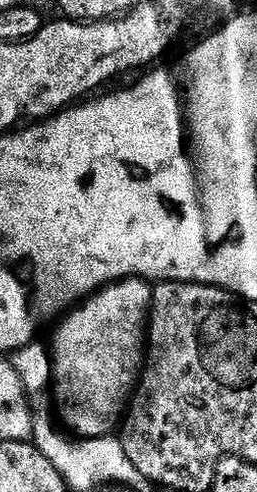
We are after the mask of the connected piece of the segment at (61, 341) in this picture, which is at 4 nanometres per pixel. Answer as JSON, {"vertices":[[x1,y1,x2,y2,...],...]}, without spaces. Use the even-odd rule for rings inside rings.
{"vertices":[[124,278,111,289,102,290,97,296,90,296,87,304,82,304,72,311,59,326,52,344,51,373,55,389,66,399,62,408,65,420,82,438,109,437,117,426,118,419,123,419,128,408,128,401,136,388,136,377,144,368,144,353,148,344,148,321,152,307,152,288,145,280,135,283,131,278]]}

